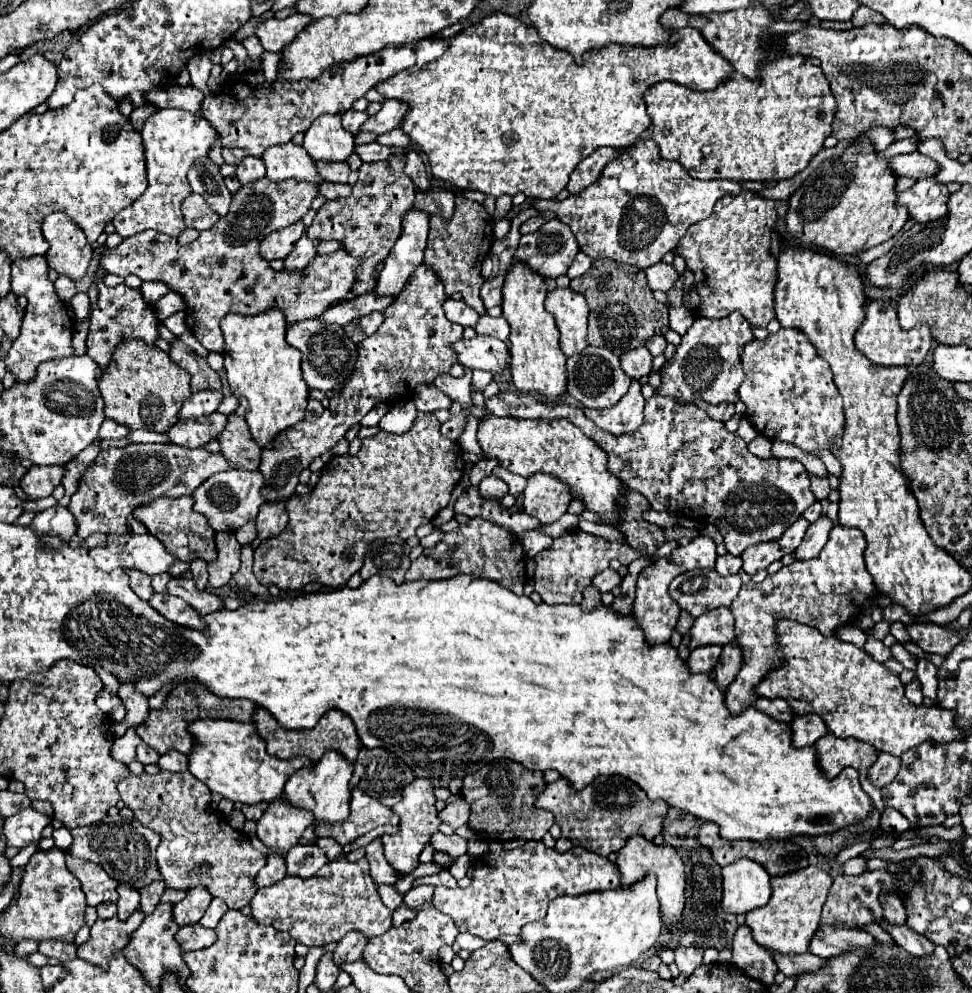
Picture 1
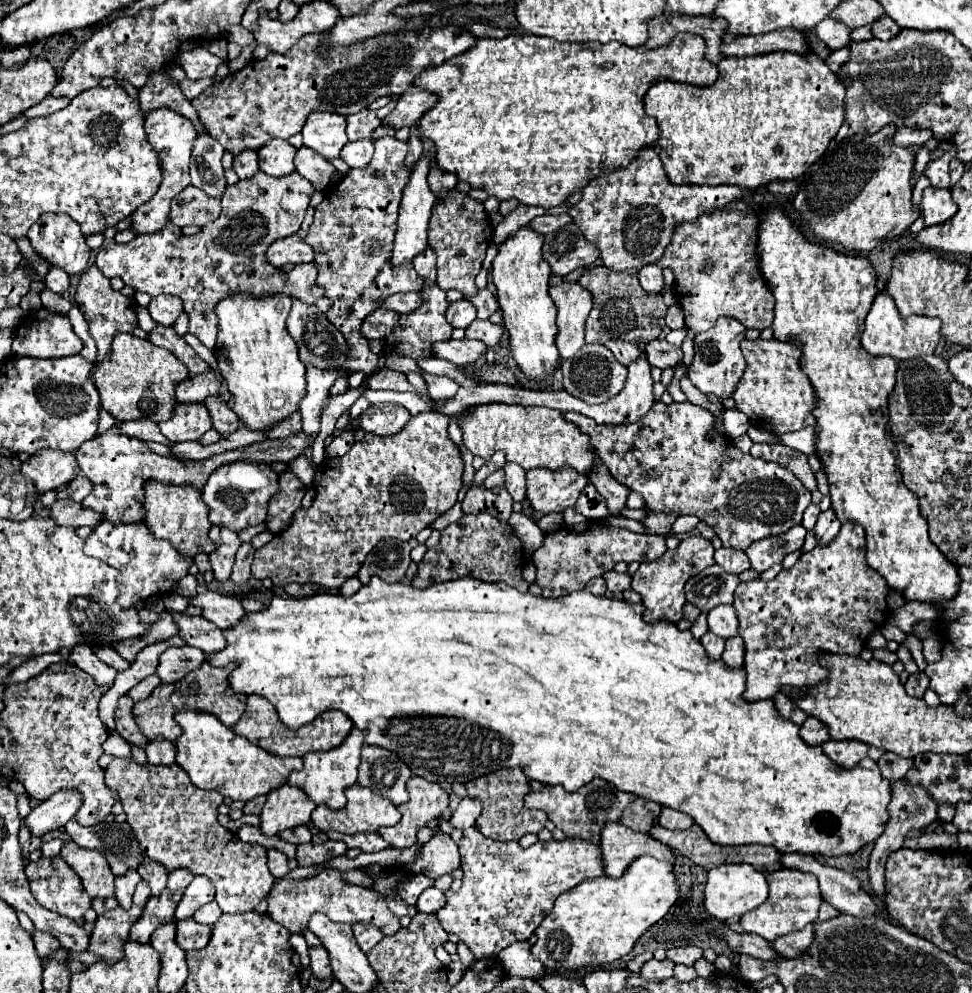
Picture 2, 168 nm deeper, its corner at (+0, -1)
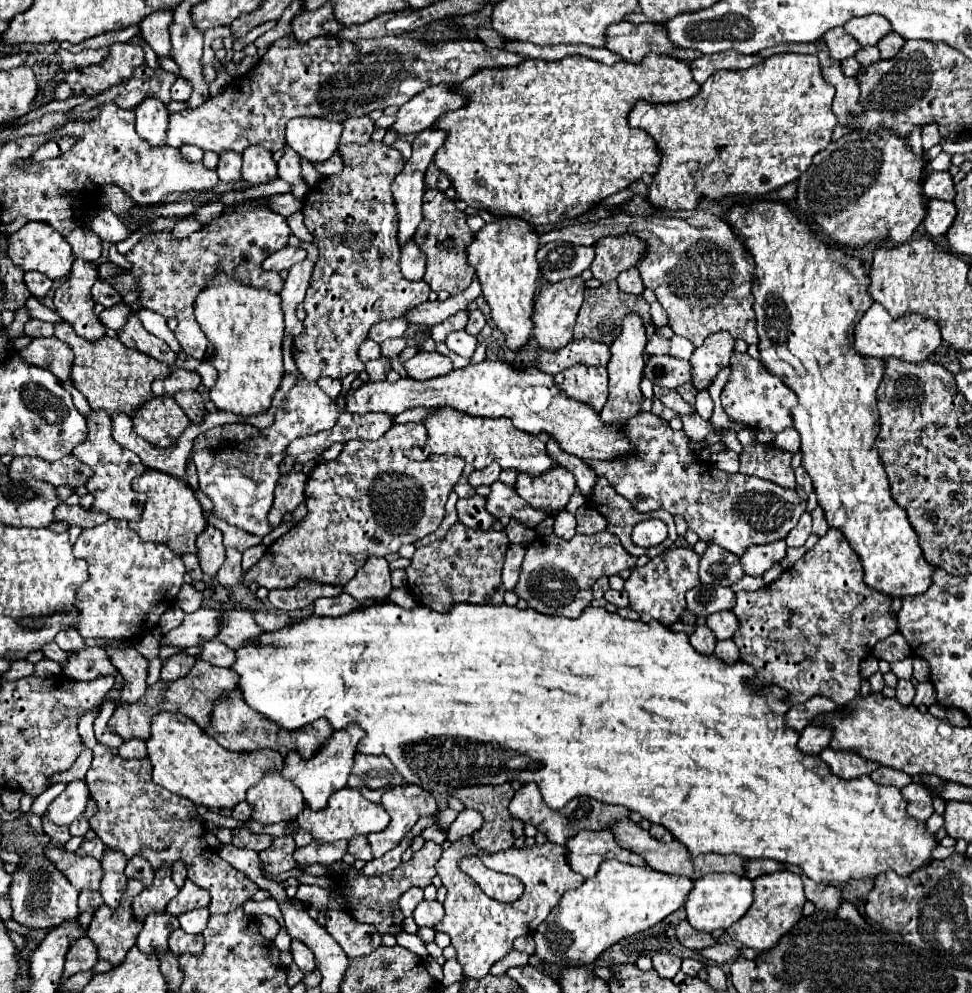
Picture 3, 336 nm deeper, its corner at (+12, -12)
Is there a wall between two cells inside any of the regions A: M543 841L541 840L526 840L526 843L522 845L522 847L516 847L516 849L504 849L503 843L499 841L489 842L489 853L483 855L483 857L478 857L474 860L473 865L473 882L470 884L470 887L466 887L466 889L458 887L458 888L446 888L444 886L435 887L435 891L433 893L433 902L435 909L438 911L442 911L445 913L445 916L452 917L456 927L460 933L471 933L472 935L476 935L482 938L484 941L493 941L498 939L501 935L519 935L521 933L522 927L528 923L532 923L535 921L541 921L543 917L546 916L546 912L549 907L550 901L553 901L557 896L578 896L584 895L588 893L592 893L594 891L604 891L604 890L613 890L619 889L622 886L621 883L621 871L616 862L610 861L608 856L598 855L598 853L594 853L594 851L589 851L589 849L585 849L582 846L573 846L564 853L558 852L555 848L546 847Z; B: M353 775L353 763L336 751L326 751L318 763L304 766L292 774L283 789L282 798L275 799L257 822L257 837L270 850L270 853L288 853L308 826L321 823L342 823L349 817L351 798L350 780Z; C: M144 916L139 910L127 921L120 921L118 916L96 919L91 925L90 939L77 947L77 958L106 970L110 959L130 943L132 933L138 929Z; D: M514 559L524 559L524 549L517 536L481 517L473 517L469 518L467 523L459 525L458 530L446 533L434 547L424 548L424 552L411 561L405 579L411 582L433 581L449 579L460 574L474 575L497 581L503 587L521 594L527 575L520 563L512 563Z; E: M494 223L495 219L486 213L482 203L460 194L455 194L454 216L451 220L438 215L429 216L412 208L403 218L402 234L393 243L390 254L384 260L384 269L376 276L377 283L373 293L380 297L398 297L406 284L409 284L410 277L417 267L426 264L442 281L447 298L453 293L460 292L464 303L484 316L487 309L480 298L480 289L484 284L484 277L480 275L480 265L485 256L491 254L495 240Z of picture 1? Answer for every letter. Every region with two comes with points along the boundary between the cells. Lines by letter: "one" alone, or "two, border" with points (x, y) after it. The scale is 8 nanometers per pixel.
A: one
B: two, border (281, 799), (292, 806), (308, 810), (313, 817), (313, 825)
C: one
D: one
E: two, border (429, 216), (426, 240), (423, 263)

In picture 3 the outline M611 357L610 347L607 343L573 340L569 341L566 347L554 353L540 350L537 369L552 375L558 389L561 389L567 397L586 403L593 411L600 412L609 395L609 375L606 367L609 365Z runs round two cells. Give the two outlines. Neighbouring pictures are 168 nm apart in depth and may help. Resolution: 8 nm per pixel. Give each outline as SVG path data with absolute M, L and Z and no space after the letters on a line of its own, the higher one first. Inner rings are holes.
M573 340L569 341L566 347L554 353L540 350L539 358L537 358L537 369L554 376L554 374L558 374L576 364L607 367L611 357L610 347L607 343Z
M573 365L554 374L558 389L567 397L586 403L593 411L600 412L609 395L609 375L606 367Z

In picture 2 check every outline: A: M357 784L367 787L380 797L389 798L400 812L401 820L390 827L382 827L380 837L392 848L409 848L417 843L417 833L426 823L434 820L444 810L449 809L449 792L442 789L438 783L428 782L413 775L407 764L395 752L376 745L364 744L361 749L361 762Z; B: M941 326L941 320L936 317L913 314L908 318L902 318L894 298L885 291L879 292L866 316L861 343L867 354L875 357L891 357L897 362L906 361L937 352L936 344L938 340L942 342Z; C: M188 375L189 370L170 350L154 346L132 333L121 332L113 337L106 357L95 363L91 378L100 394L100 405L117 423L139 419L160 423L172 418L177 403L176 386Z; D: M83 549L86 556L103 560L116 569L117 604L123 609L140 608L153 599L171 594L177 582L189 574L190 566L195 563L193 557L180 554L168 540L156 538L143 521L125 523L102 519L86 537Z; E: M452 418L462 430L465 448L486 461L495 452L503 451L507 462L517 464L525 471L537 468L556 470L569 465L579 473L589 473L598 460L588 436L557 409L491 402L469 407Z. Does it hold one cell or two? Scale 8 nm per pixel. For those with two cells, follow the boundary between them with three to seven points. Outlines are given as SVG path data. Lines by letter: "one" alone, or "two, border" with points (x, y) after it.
A: two, border (412, 774), (406, 783), (408, 797), (396, 806)
B: one
C: one
D: one
E: one

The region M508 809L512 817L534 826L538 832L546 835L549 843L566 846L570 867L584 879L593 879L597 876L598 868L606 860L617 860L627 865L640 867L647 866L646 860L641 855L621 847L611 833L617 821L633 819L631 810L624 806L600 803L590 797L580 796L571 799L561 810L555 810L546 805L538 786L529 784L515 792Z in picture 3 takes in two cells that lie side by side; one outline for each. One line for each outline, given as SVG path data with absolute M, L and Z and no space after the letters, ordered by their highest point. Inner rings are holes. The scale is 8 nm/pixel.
M536 784L522 786L519 791L516 791L508 809L512 817L522 821L522 823L534 826L538 832L546 835L549 843L563 846L566 845L566 842L571 837L575 837L580 831L613 830L617 821L633 819L630 809L624 806L600 803L587 796L571 799L561 810L551 809L551 807L546 805Z
M583 830L571 837L568 848L568 863L575 873L584 879L593 879L598 868L606 860L617 860L627 865L647 866L641 855L628 851L616 842L611 830Z

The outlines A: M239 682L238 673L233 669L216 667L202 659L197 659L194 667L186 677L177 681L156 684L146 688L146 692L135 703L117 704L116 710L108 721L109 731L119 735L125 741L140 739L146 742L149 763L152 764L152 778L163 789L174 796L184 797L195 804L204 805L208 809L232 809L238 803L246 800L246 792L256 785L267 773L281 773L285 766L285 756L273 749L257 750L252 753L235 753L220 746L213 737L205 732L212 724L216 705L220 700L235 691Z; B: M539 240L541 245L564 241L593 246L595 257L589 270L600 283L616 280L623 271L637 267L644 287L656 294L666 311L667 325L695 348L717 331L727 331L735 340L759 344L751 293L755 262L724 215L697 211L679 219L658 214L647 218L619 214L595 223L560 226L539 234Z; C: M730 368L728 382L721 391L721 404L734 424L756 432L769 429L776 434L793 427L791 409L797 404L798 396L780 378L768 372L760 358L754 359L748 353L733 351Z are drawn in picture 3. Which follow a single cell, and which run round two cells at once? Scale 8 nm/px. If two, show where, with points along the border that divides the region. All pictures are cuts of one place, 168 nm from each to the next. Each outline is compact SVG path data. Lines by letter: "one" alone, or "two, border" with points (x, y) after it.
A: two, border (204, 730), (194, 720), (180, 712), (158, 712), (150, 721), (150, 736), (146, 742)
B: two, border (593, 245), (602, 236), (633, 231), (647, 245), (646, 253), (639, 262), (638, 267)
C: one

